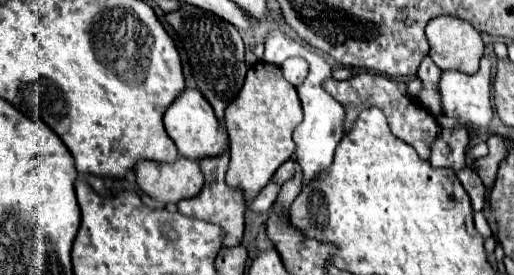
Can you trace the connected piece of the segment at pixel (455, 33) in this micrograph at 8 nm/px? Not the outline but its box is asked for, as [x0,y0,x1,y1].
[426,17,484,75]

